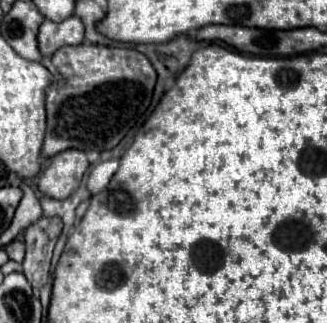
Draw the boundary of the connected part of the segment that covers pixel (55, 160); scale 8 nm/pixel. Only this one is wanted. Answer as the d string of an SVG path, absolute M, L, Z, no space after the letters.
M66 149L52 157L48 169L38 179L38 189L52 199L66 199L78 189L88 165L84 151Z

